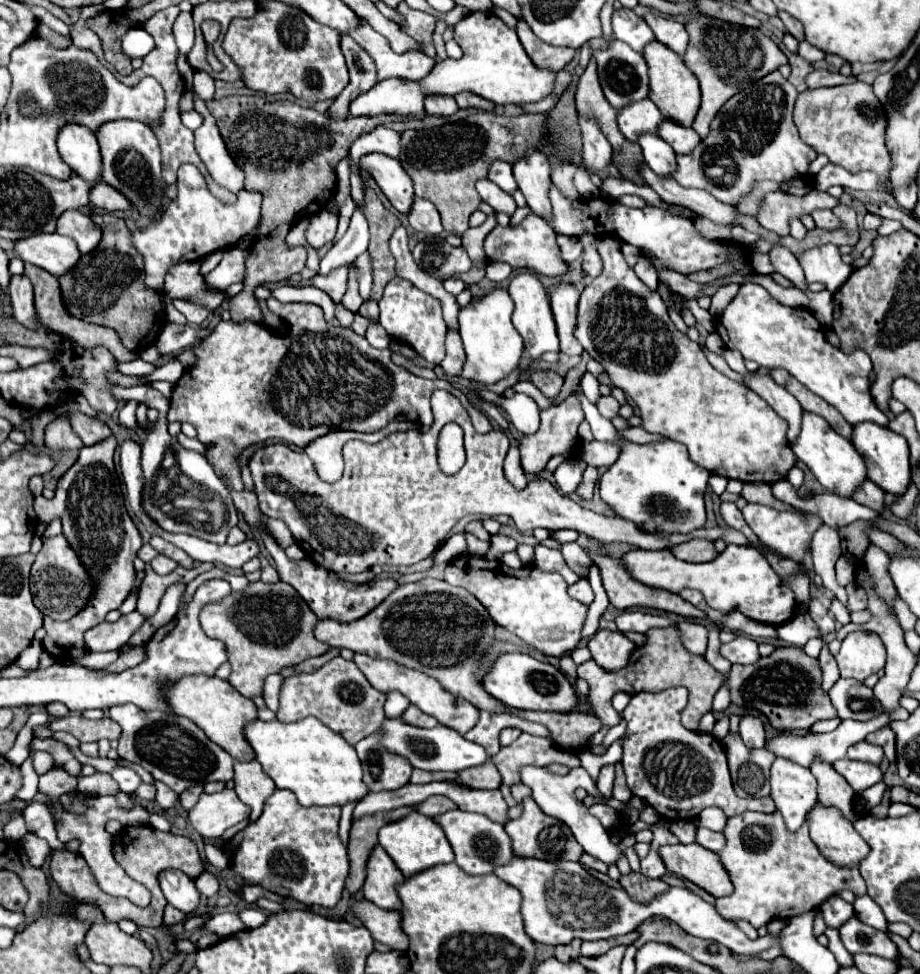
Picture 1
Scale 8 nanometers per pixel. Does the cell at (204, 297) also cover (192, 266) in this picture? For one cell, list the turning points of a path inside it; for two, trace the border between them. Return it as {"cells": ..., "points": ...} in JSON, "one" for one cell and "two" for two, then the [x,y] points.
{"cells":"one","points":[[199,293]]}

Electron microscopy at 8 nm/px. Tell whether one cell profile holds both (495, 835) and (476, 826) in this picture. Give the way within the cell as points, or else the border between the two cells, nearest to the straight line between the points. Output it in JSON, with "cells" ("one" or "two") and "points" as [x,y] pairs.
{"cells":"one","points":[[486,828]]}

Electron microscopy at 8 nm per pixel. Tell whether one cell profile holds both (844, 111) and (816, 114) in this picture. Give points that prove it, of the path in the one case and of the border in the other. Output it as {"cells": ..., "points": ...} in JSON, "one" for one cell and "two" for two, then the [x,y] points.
{"cells":"one","points":[[824,121]]}

